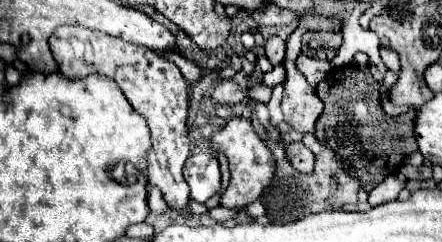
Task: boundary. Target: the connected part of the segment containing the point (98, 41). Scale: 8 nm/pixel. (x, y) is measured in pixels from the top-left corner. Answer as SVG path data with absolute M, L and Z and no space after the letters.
M60 27L50 37L50 49L58 61L60 73L66 79L84 79L84 75L104 75L122 89L128 103L138 111L152 133L152 149L148 153L148 179L152 185L158 185L164 193L166 203L188 215L188 183L184 181L182 167L190 153L186 117L188 117L188 83L182 77L176 63L168 61L160 53L152 53L142 45L132 45L110 37L100 31L82 29L82 27Z

